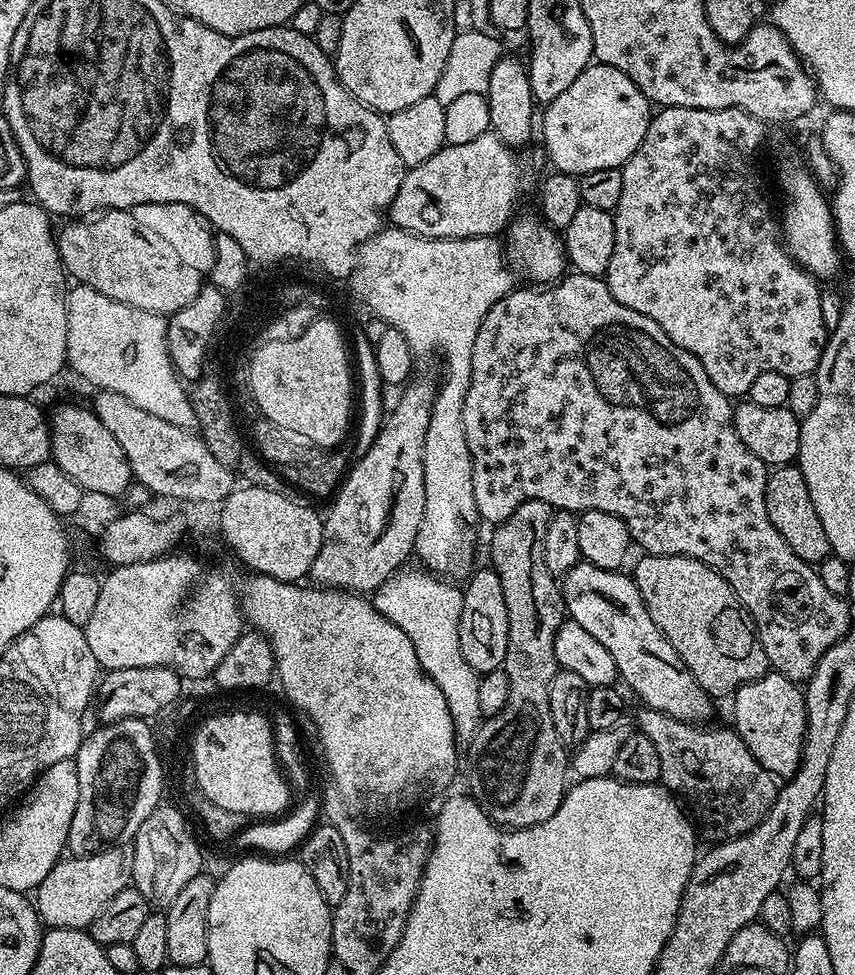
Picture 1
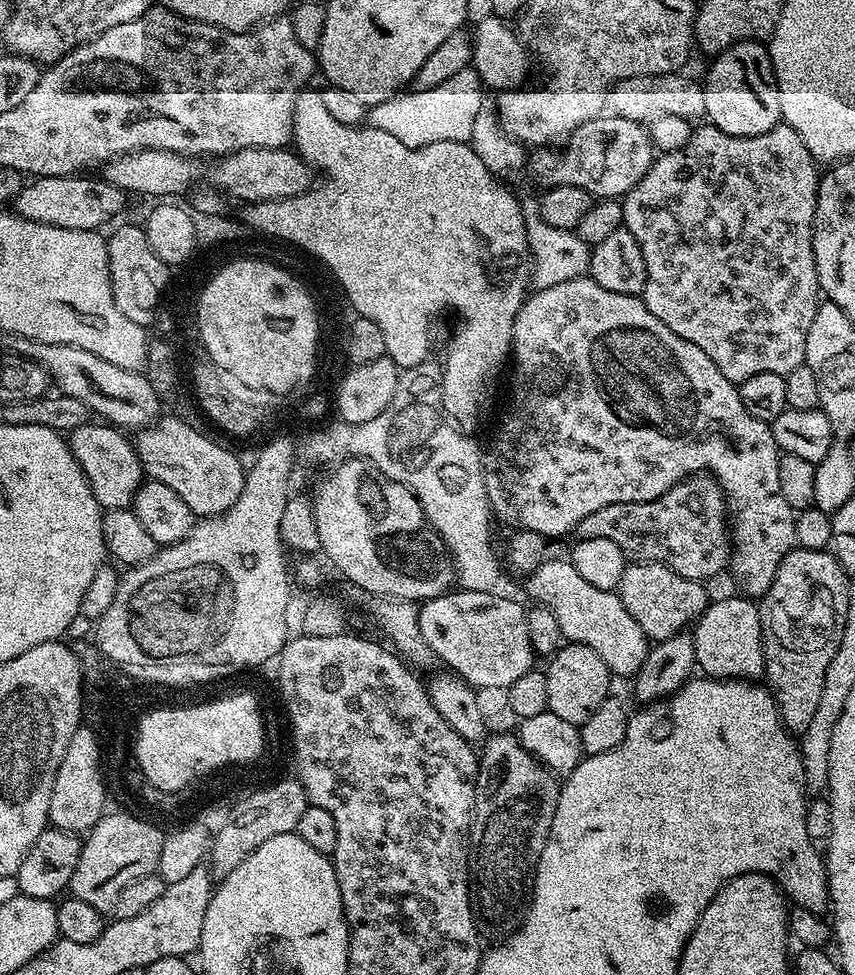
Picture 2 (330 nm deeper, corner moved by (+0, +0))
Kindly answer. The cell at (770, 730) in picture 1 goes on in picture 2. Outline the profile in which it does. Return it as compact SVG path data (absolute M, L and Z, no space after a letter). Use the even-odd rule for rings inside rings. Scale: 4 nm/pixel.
M743 594L728 596L725 600L713 599L704 609L700 619L695 621L691 629L694 642L694 654L696 655L696 668L705 677L713 680L747 680L756 682L764 674L764 639L762 638L762 626L760 625L760 609L749 597Z

